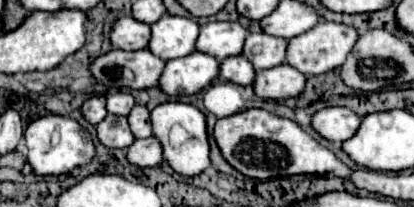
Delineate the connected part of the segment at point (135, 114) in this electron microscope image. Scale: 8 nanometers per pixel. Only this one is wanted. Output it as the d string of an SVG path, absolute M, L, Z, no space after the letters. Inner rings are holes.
M134 105L134 109L128 115L130 129L134 137L150 137L152 135L152 123L150 123L150 109L146 105Z

